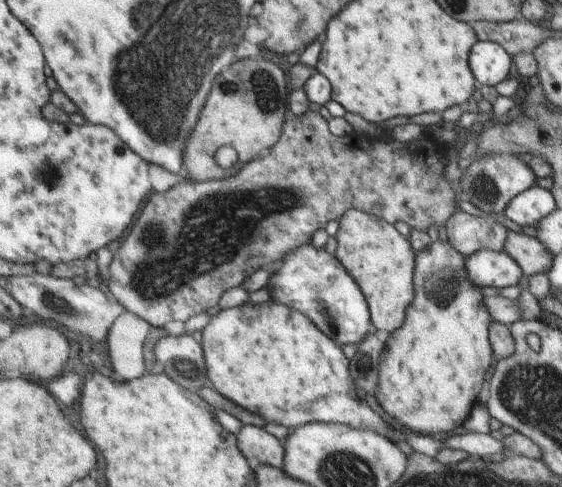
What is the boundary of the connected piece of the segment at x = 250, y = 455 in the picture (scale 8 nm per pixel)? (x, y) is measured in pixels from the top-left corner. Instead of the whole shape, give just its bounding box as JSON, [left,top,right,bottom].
[235,424,285,467]

